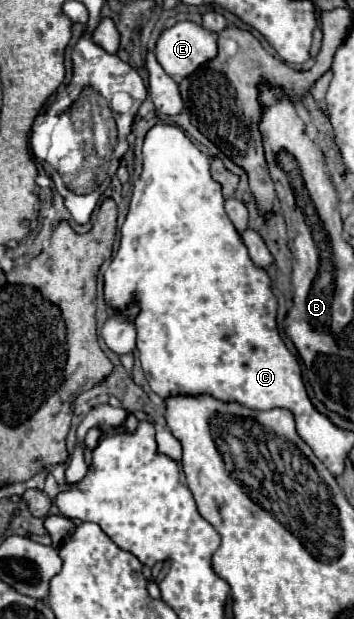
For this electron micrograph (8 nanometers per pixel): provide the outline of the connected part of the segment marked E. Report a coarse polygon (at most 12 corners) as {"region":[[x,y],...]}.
{"region":[[195,22],[167,28],[157,62],[177,82],[217,56]]}

